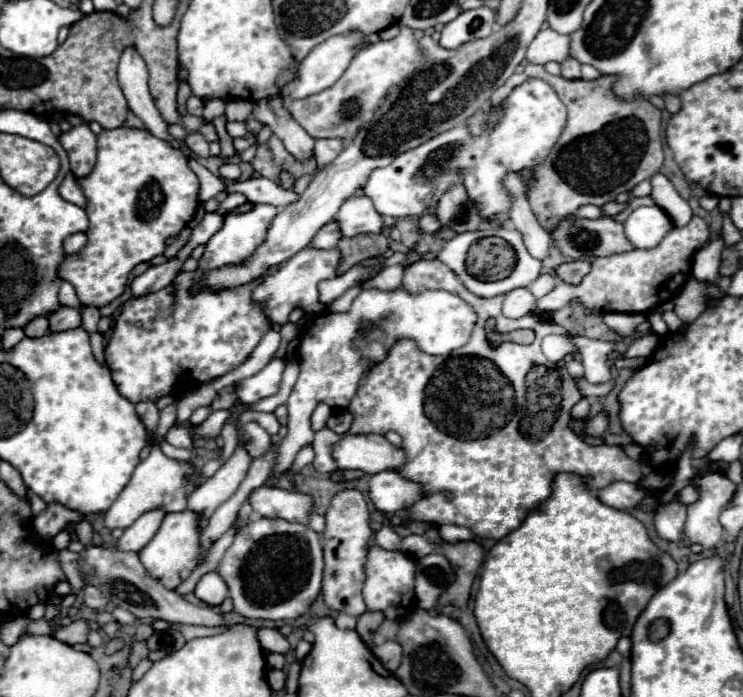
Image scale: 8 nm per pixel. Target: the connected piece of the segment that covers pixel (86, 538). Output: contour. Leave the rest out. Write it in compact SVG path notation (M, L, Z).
M86 519L73 523L78 540L82 544L89 544L92 540L92 527Z

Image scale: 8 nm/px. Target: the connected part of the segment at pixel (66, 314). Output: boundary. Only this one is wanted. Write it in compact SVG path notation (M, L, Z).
M62 306L58 312L50 316L50 332L64 332L80 326L80 312L76 308Z

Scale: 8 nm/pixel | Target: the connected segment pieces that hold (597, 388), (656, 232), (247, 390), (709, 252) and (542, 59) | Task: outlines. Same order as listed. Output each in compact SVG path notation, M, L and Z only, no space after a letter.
M578 378L576 384L578 384L578 390L582 396L586 398L596 398L596 396L606 396L612 388L614 388L614 382L616 380L610 380L610 382L604 382L604 384L590 384L586 378Z
M640 206L624 222L626 236L634 248L656 248L672 228L672 218L660 206Z
M274 358L256 376L238 382L238 386L236 386L238 388L238 398L244 404L254 404L254 402L258 402L258 400L262 400L266 396L276 394L285 366L286 362L282 358Z
M712 240L704 248L700 248L692 258L692 278L698 282L706 282L716 286L720 280L720 254L722 254L724 242Z
M544 28L532 40L526 60L530 64L548 64L548 62L564 62L570 56L570 36L558 34L552 28Z

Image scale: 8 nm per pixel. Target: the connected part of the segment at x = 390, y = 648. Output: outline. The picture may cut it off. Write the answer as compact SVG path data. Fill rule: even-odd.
M382 642L382 644L376 644L372 652L384 664L384 668L390 670L390 672L394 672L398 668L400 658L402 658L402 646L398 642Z

